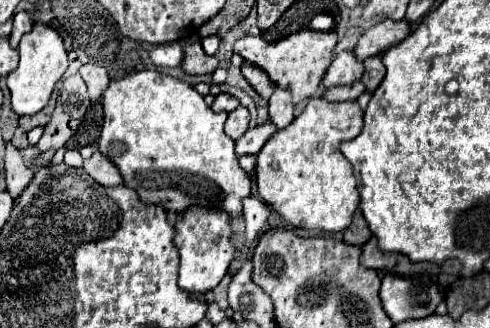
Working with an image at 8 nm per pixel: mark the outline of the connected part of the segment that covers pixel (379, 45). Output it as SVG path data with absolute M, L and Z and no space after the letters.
M383 20L383 22L375 24L373 28L369 28L361 36L359 44L355 46L355 54L359 60L365 60L369 56L385 52L387 48L405 40L409 32L411 32L411 22L407 22L407 20L397 20L397 22L395 20Z

